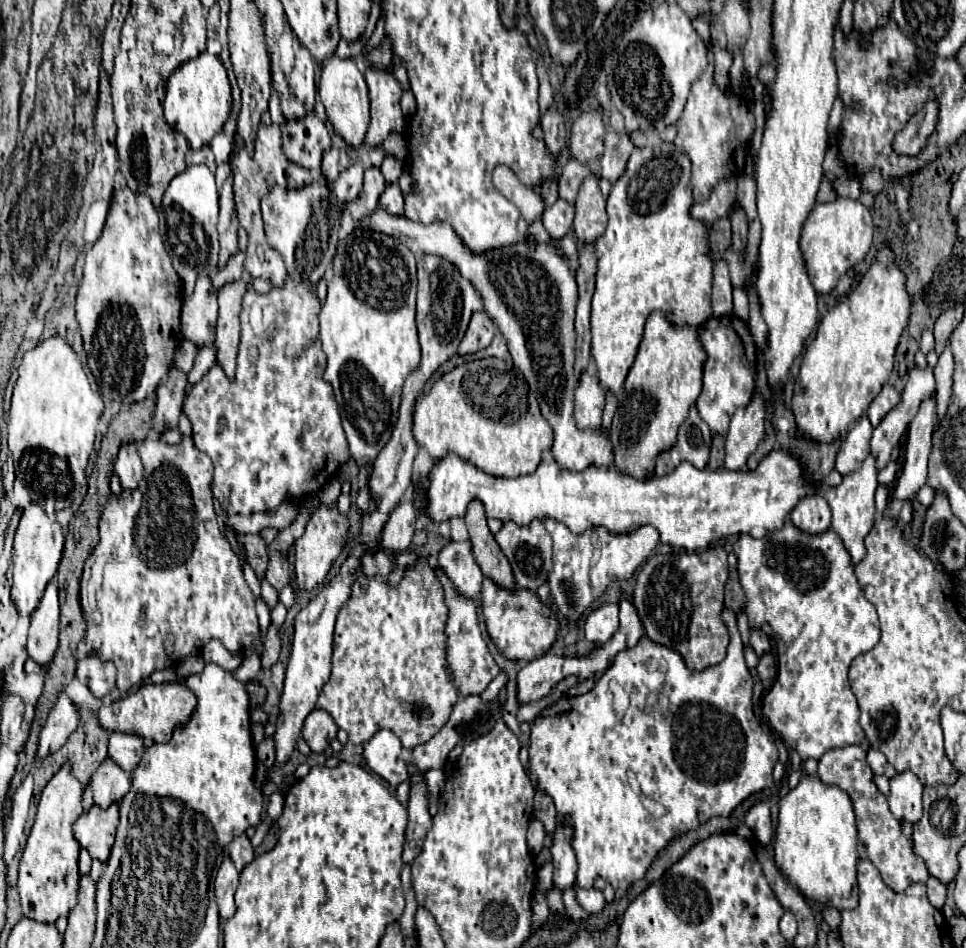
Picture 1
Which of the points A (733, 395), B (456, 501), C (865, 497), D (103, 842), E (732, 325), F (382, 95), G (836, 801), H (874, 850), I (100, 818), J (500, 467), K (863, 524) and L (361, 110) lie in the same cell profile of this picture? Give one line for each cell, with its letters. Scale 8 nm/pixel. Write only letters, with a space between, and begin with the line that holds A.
A E
B
C K
D I
F
G
H
J
L

